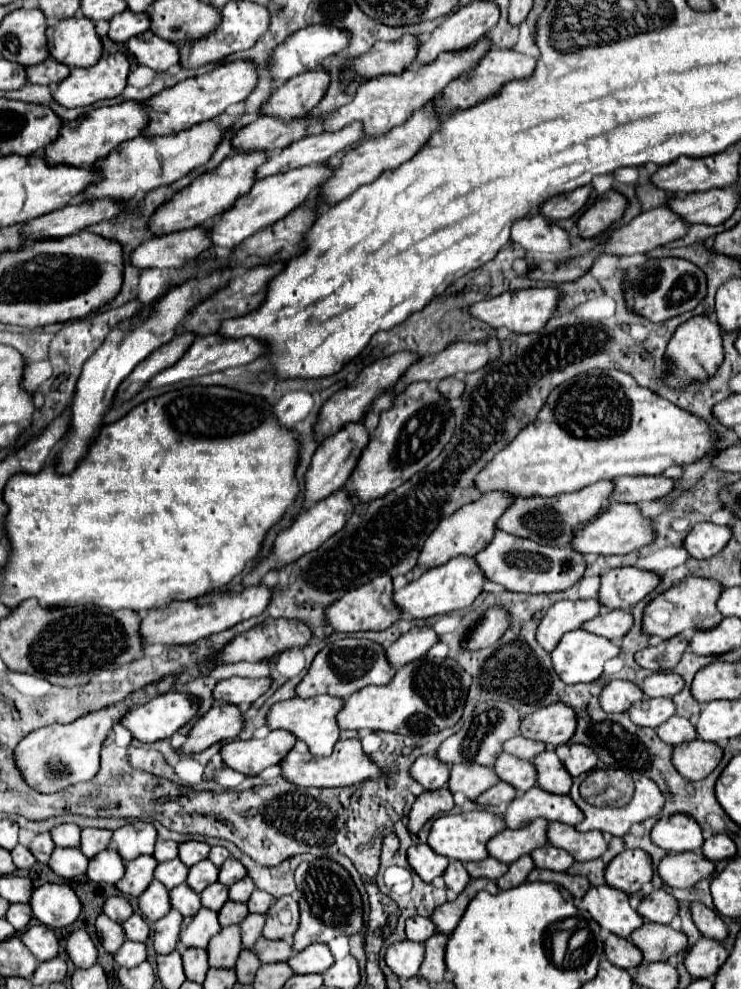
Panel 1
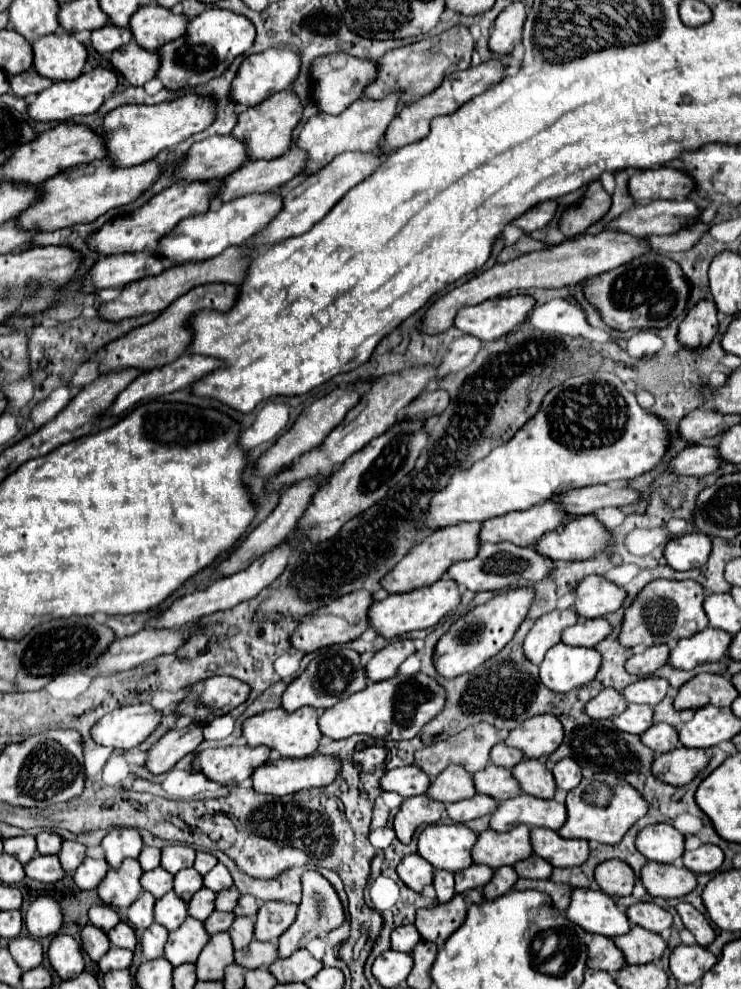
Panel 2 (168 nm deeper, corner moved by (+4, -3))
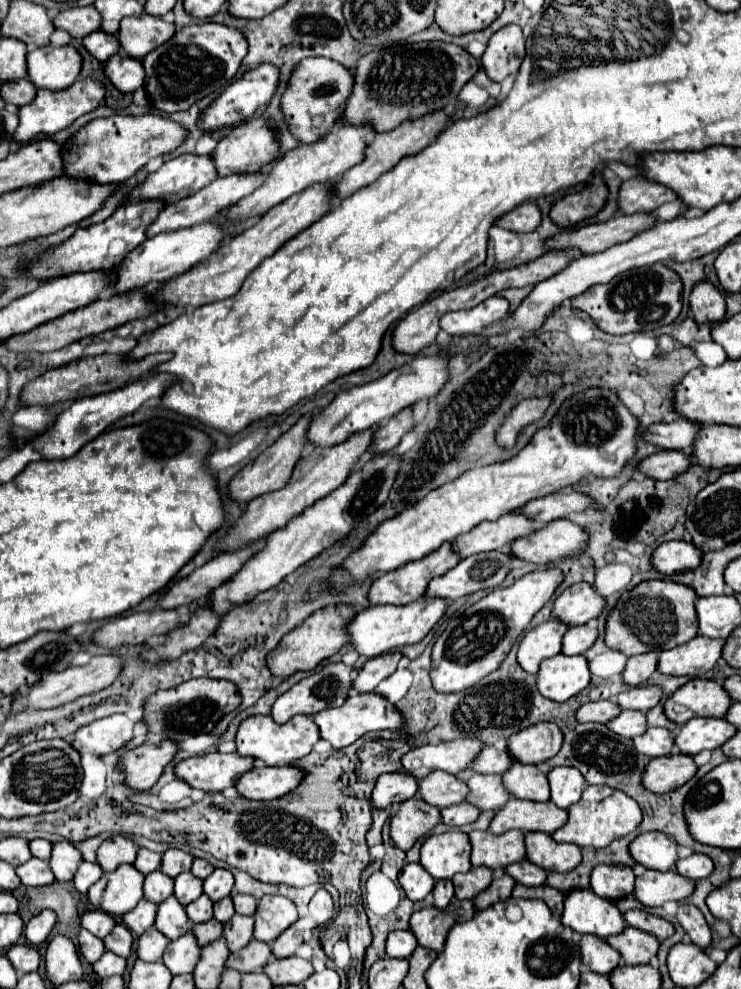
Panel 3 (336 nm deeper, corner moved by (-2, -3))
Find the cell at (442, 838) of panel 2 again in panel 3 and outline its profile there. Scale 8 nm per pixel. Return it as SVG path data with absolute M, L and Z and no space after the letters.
M465 832L433 834L421 846L421 864L437 880L447 880L447 878L453 878L457 872L471 870L469 856L471 856L471 844L469 844L469 836Z

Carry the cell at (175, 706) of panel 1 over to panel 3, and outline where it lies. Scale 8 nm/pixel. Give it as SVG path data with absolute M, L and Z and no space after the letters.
M113 714L79 728L71 744L75 750L79 750L79 754L89 752L105 756L127 746L133 740L133 728L135 722L129 720L125 714Z

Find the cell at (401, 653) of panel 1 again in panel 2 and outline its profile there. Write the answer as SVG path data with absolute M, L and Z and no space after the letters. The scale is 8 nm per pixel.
M399 638L389 642L383 650L375 652L373 658L365 666L365 676L369 682L383 682L387 678L393 678L397 674L397 668L401 662L415 652L413 640Z

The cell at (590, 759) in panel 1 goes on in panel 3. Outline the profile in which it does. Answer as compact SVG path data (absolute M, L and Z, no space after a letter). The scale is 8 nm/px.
M573 766L553 768L547 778L551 784L551 800L561 808L575 804L587 786L583 774L579 774L579 770L575 770Z

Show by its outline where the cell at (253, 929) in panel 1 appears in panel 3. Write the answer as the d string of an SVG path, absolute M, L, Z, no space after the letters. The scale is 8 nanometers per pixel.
M235 914L223 930L223 936L227 938L227 946L229 950L241 950L243 946L247 946L247 942L253 940L253 916L239 916Z

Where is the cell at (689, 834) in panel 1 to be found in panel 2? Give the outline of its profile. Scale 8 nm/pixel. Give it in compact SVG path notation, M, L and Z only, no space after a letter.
M653 824L637 834L635 846L647 860L673 864L685 850L685 838L671 824Z

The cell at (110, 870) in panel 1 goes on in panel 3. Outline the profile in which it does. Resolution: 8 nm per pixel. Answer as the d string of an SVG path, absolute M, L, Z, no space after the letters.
M81 862L79 864L79 870L75 872L75 878L73 878L73 884L75 888L81 892L81 894L87 894L87 890L103 876L103 870L97 862Z

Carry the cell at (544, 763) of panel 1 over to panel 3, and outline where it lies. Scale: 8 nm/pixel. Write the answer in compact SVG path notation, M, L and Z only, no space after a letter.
M513 762L513 766L503 774L505 788L521 800L547 802L551 798L547 776L535 764Z

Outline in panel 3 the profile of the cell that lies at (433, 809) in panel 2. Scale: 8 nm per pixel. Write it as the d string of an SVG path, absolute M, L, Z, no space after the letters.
M421 798L405 800L391 818L391 838L397 848L409 850L417 838L425 836L441 822L441 810Z

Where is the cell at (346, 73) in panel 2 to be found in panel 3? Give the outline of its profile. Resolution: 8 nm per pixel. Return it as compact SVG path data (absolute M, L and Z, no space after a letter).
M305 58L299 62L291 74L289 88L281 98L281 110L295 138L309 144L333 130L339 122L339 114L343 114L343 102L347 102L347 94L351 94L351 74L351 70L329 58Z

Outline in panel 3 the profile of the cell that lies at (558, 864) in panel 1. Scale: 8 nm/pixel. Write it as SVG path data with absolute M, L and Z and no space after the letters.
M527 860L507 866L505 872L523 886L543 886L547 880L547 872L541 866L533 866L533 862Z

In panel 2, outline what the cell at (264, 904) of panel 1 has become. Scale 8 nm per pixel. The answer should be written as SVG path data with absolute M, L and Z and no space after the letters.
M241 896L237 906L235 906L235 910L233 910L233 914L235 916L249 916L249 918L253 918L257 914L257 910L259 910L257 898L253 898L253 896Z

